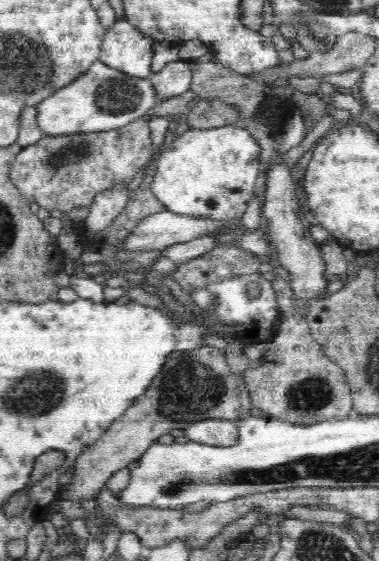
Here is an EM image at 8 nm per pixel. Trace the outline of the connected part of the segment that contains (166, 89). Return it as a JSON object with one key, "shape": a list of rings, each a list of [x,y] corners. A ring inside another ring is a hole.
{"shape":[[[179,59],[167,63],[164,68],[156,74],[153,73],[149,78],[161,101],[189,91],[193,86],[192,73],[189,63]]]}

